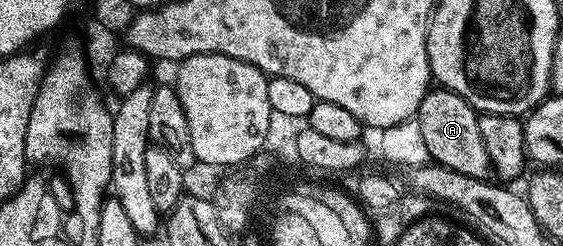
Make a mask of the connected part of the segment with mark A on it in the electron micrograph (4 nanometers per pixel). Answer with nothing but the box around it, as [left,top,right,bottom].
[417,90,491,179]

